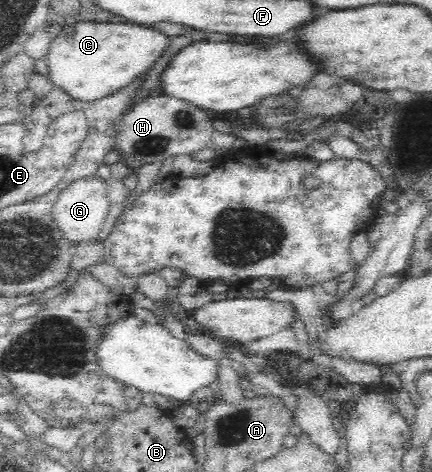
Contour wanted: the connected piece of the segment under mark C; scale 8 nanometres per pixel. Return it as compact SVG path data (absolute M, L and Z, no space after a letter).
M124 21L116 23L102 23L102 22L80 22L72 23L62 27L58 37L51 41L50 46L48 47L48 54L44 57L44 61L48 63L48 81L54 84L54 87L64 90L70 98L81 101L82 103L93 102L107 95L118 91L118 89L129 85L131 82L134 82L134 79L137 79L141 74L146 74L149 70L153 68L155 63L159 58L164 54L165 50L169 47L169 37L166 34L162 34L161 30L155 29L154 27L141 26L136 24L126 24Z

